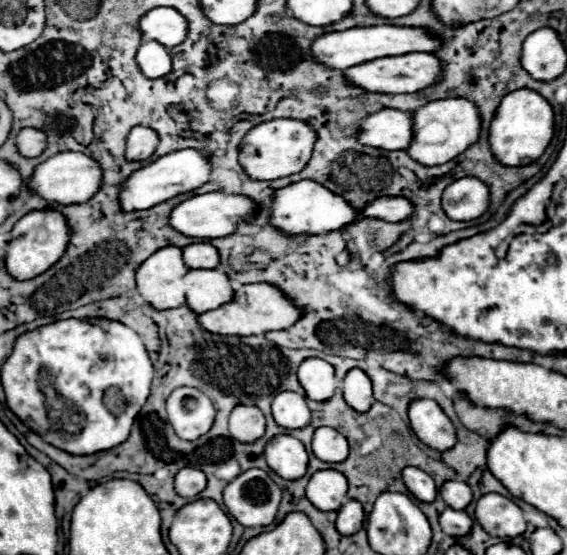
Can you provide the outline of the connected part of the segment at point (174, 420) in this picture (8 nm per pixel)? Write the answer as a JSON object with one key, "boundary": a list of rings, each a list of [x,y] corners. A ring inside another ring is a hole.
{"boundary":[[[179,387],[167,399],[167,415],[181,439],[195,441],[211,429],[215,421],[215,407],[199,389]]]}

